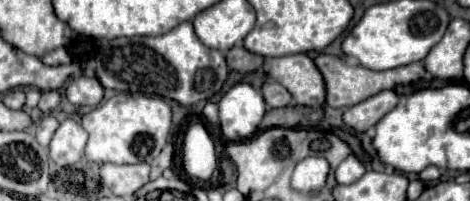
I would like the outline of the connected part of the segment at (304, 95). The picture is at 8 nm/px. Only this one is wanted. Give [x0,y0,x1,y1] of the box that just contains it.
[265,55,325,107]

